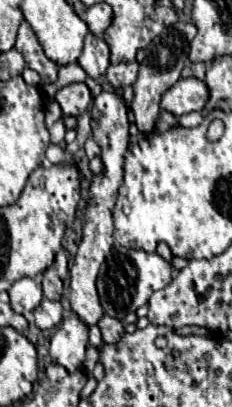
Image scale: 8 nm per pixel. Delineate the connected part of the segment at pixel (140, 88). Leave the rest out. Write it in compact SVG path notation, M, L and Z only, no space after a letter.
M178 21L176 25L168 27L164 33L160 33L148 47L146 59L144 63L140 63L140 71L138 71L138 79L132 85L134 89L134 97L130 103L130 109L134 113L136 119L136 127L140 133L152 133L158 125L160 119L160 99L162 95L180 79L180 73L188 61L188 47L190 47L190 39L194 39L196 35L196 27L192 23L184 23Z

